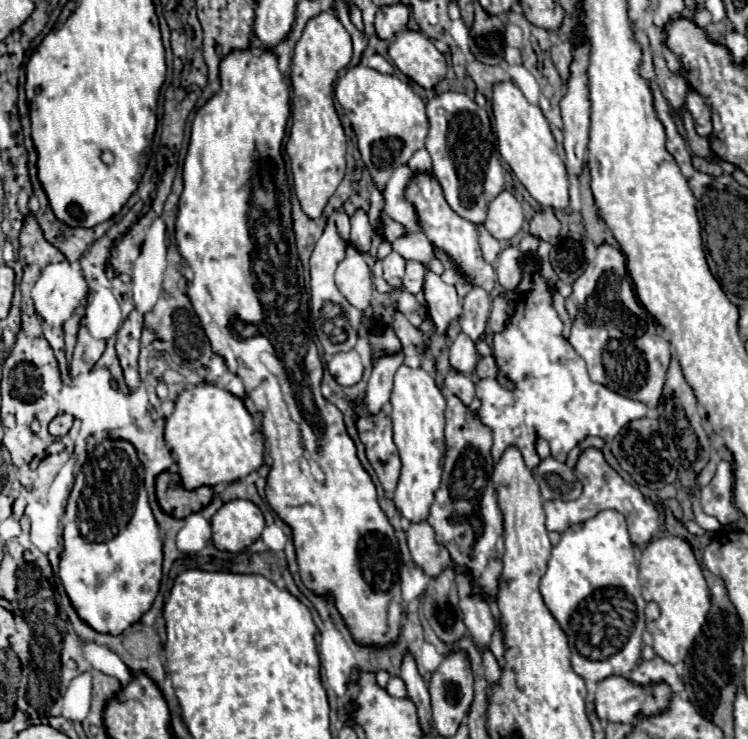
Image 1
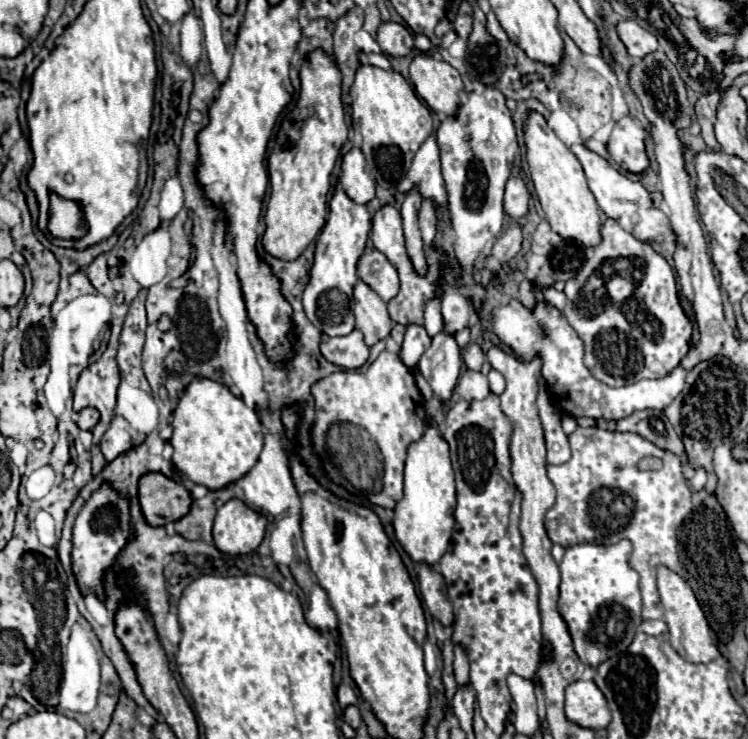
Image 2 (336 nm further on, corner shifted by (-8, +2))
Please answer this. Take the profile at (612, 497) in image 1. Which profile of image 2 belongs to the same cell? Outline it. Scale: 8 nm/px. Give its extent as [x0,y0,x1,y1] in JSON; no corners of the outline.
[546,426,692,620]

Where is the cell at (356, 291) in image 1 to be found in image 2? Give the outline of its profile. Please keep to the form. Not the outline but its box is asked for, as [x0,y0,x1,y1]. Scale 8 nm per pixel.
[354,282,392,346]

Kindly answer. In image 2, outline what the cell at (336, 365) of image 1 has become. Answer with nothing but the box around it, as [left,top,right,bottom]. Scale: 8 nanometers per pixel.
[320,330,368,370]

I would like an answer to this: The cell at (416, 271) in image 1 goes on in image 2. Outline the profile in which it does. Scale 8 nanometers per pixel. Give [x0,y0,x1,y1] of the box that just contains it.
[420,198,436,246]

